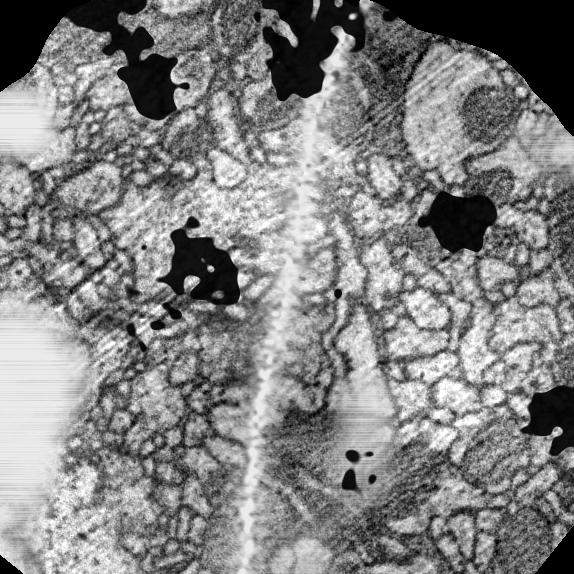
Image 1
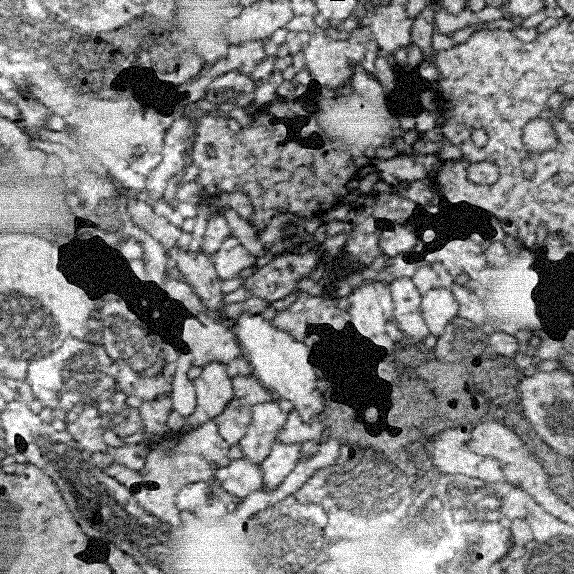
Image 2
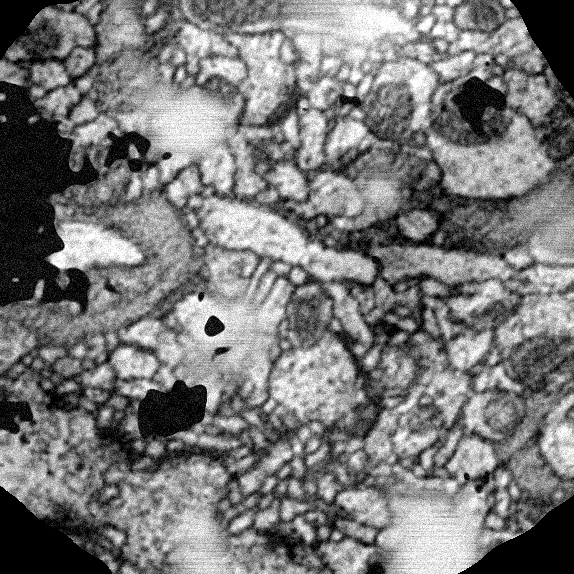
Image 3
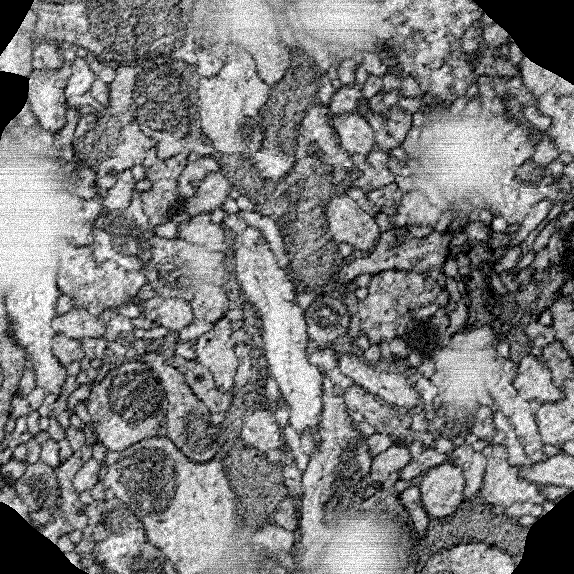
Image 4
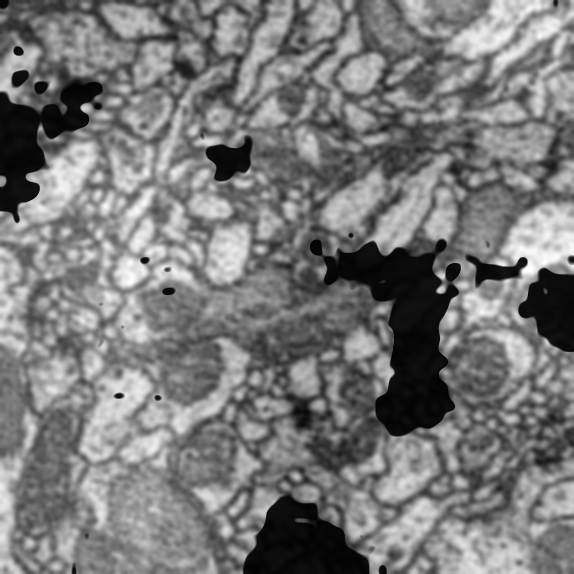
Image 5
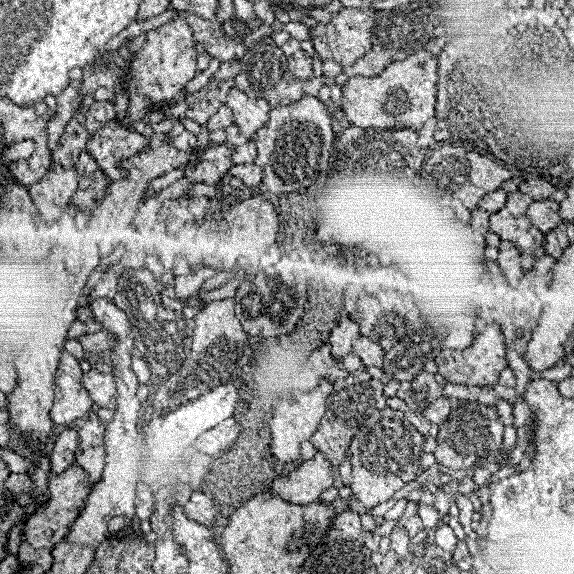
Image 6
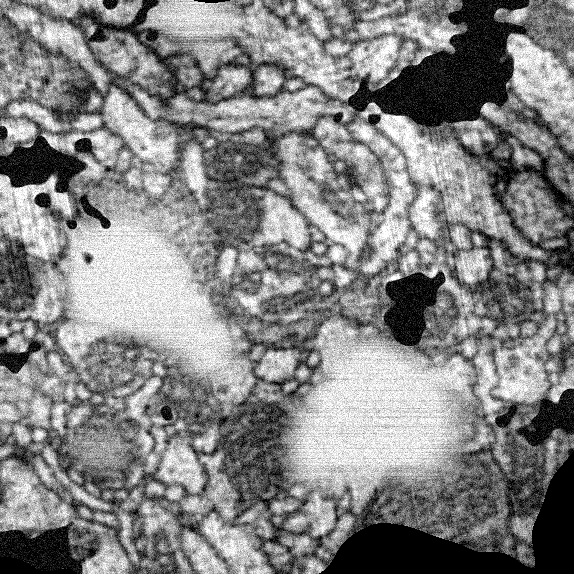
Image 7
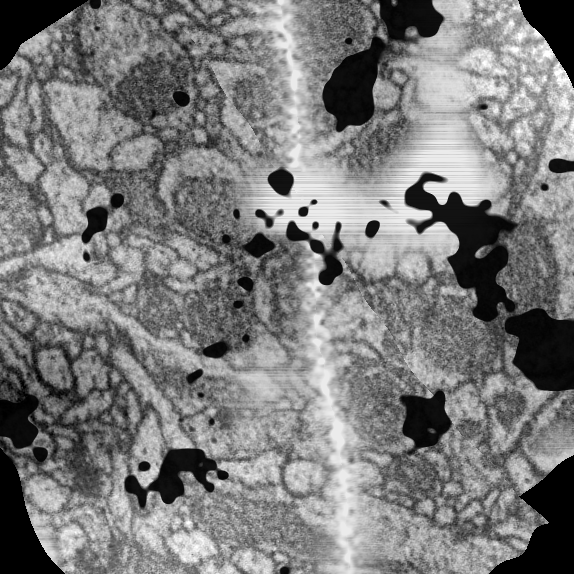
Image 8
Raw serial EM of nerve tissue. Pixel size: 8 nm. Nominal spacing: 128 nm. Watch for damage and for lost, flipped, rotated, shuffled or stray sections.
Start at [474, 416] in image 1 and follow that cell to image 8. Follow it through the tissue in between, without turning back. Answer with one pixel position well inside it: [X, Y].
[497, 180]

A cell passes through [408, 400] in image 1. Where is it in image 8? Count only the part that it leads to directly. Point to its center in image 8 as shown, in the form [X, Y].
[379, 260]

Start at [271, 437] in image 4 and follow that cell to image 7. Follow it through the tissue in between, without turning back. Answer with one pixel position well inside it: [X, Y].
[154, 187]

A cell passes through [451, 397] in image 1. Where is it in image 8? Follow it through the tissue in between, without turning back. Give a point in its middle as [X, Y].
[413, 265]

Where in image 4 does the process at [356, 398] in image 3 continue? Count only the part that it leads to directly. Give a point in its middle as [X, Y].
[384, 314]

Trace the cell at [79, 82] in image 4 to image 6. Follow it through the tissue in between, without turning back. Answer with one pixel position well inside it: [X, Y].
[545, 215]

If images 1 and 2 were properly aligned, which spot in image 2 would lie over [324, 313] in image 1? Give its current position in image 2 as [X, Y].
[281, 329]

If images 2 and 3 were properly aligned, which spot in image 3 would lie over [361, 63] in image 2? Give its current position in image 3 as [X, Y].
[366, 515]

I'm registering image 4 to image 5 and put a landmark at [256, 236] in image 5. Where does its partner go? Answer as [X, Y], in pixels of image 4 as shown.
[368, 277]

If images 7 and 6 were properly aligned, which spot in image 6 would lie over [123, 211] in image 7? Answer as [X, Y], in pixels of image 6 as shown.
[234, 460]

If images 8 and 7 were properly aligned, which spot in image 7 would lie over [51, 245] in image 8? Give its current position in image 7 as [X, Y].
[105, 102]

